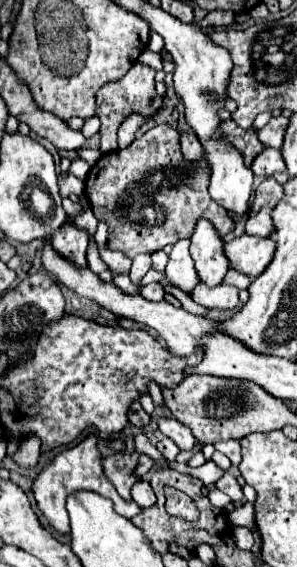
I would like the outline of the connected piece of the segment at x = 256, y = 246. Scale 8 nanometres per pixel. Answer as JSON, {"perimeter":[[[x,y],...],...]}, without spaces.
{"perimeter":[[[243,234],[231,242],[225,242],[225,256],[231,262],[231,268],[257,278],[273,260],[275,248],[277,242],[273,238]]]}

